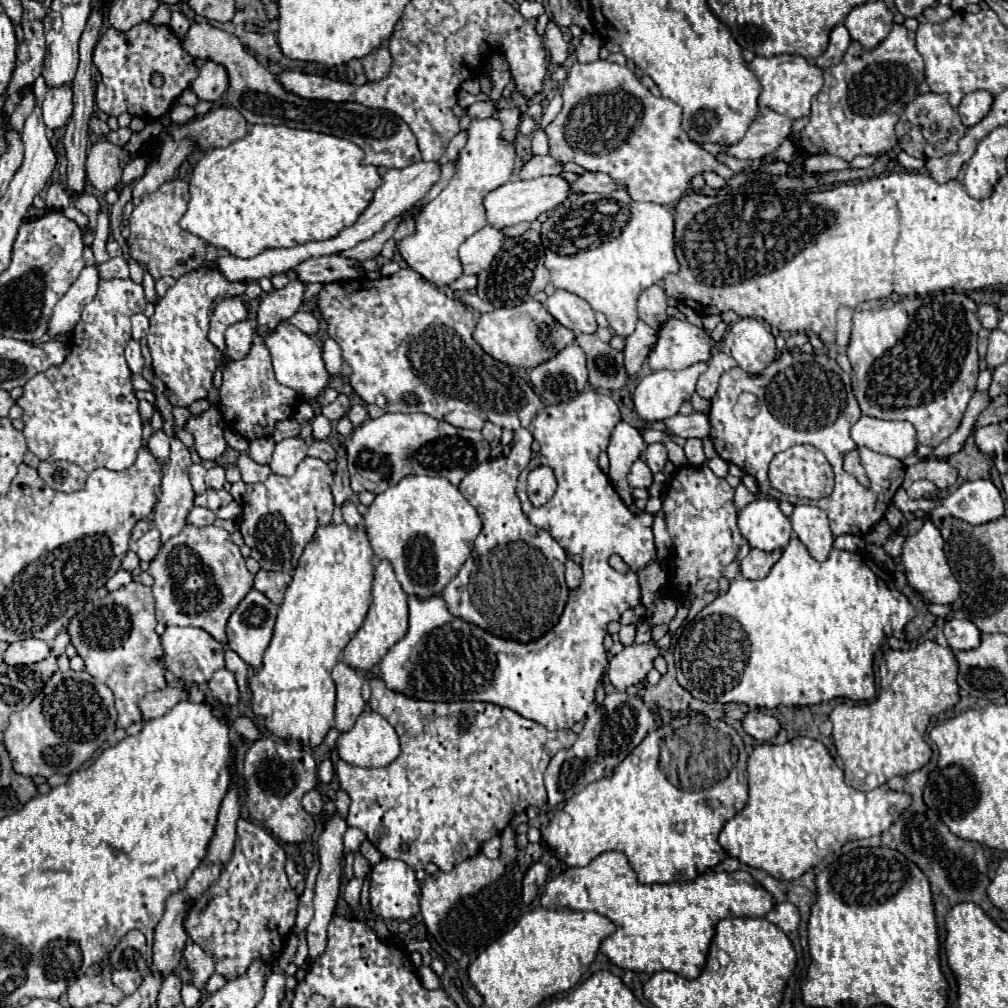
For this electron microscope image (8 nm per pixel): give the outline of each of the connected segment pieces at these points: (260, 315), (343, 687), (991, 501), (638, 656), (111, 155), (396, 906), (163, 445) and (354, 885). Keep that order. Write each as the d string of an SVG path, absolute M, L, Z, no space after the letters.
M291 280L285 288L275 290L273 294L265 294L257 310L257 334L263 338L271 334L277 324L281 324L281 320L291 318L303 302L303 292L305 284L301 284L299 280Z
M337 662L333 668L333 680L337 684L337 704L335 704L335 730L347 732L353 728L357 716L363 712L365 700L361 696L361 686L365 676L345 662Z
M991 480L963 482L951 496L927 514L932 522L953 516L969 524L985 524L1001 518L1005 504L999 488Z
M651 640L647 644L631 644L625 646L621 654L613 656L609 662L607 676L617 690L625 690L633 684L645 680L649 670L653 668L653 660L659 656L659 646Z
M97 140L87 154L87 178L99 192L115 190L123 172L123 150L109 140Z
M383 858L371 870L371 910L383 920L409 920L419 912L421 888L403 860Z
M163 430L153 432L151 438L149 438L149 442L147 442L147 448L153 452L153 456L159 462L165 462L169 458L169 436Z
M357 878L349 880L349 884L345 886L343 898L345 898L345 902L347 902L349 906L357 906L357 904L360 903L360 894L362 886L363 882L361 882L361 880L357 880Z

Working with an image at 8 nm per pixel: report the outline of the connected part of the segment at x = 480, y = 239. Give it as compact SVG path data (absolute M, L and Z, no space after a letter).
M489 224L471 238L467 238L459 248L459 258L463 262L465 274L479 274L481 270L489 268L491 260L501 250L503 242L505 242L503 232Z

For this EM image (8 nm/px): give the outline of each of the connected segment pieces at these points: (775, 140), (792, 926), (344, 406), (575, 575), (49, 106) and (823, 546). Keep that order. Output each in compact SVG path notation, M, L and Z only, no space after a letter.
M759 108L757 118L751 122L747 134L731 146L723 146L727 156L741 160L757 160L779 148L779 144L789 138L791 120L769 108Z
M781 902L781 904L777 904L765 918L767 918L769 922L773 922L775 926L779 926L785 934L795 932L797 926L799 926L799 920L801 920L797 906L793 906L791 902Z
M339 394L337 400L335 400L333 404L329 404L329 406L325 406L325 408L321 408L321 412L323 412L323 416L327 416L329 420L339 420L339 418L343 418L343 416L347 414L349 408L351 408L349 396Z
M571 558L565 564L565 580L567 580L567 586L571 590L579 588L579 584L581 584L581 566L575 564Z
M63 84L57 88L47 88L47 96L43 100L43 120L47 128L61 128L67 124L73 112L73 90Z
M811 504L795 506L791 514L791 526L799 540L805 544L805 548L809 550L809 554L817 562L825 562L833 548L833 534L825 512Z

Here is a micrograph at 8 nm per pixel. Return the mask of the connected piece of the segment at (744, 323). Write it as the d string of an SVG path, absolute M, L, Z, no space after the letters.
M741 318L731 324L723 342L729 346L737 364L749 374L765 370L775 360L775 338L771 330L755 318Z

